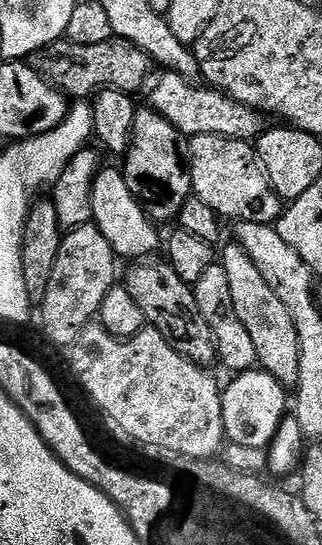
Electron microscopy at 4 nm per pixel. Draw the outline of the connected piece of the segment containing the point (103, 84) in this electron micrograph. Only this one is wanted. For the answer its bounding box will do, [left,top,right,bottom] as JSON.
[32,38,152,101]

